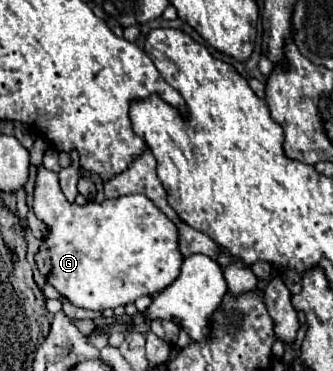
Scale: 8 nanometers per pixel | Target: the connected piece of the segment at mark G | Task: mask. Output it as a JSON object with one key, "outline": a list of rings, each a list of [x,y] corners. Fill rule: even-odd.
{"outline":[[[38,167],[38,181],[34,191],[34,213],[46,223],[48,233],[36,251],[36,265],[40,275],[72,305],[92,311],[116,309],[118,305],[134,303],[138,297],[156,295],[178,279],[184,255],[180,253],[180,239],[176,223],[164,215],[146,195],[122,195],[104,199],[102,203],[88,201],[84,205],[70,203],[58,185],[58,173]]]}

